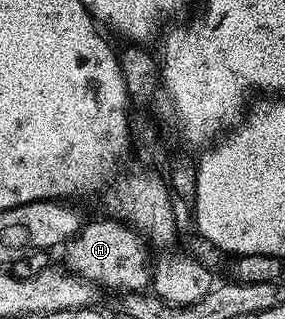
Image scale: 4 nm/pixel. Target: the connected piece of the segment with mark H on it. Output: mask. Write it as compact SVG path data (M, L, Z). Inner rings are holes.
M91 222L62 247L62 265L71 273L103 286L121 286L127 292L141 292L153 282L153 262L147 259L148 243L138 230L115 222Z

